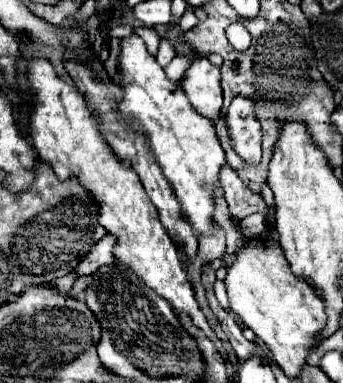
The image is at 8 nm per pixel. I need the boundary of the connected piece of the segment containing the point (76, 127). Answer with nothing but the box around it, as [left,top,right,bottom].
[30,52,224,354]

